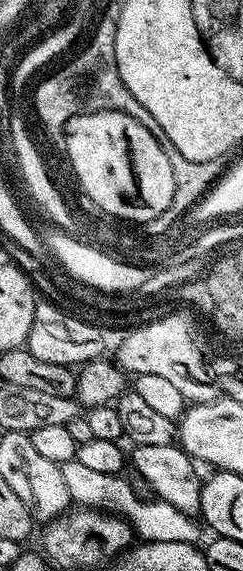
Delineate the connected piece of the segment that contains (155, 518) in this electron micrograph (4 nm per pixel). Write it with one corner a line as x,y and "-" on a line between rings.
77,460
68,461
60,466
62,480
66,482
66,491
70,491
73,502
85,509
107,511
115,516
123,517
132,526
133,534
141,542
157,541
158,543
186,543
199,542
202,525
195,516
178,511
170,507
170,503
159,499
143,501
136,494
136,489
127,481
124,475
101,475
99,471
84,466

